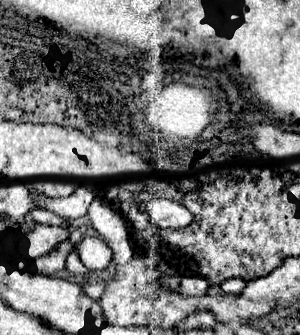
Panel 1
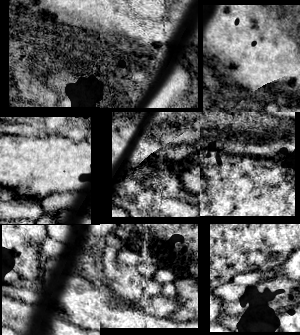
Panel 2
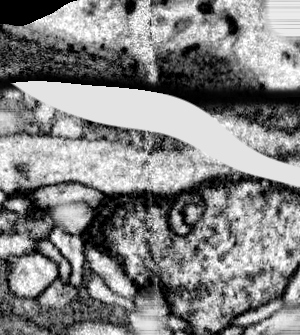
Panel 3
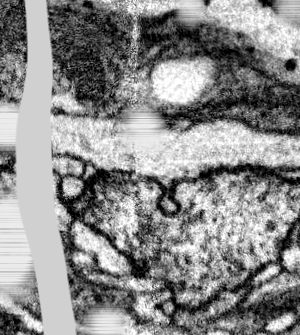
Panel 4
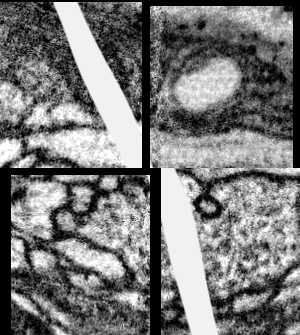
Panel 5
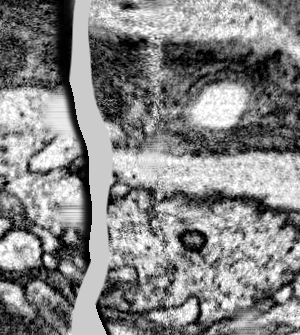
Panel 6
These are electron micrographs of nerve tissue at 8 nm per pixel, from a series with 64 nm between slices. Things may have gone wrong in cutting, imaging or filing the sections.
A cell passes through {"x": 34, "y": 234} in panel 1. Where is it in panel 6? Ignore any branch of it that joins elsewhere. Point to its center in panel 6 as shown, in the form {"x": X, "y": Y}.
{"x": 21, "y": 251}

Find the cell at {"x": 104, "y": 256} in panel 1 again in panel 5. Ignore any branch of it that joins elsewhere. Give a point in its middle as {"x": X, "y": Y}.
{"x": 25, "y": 204}

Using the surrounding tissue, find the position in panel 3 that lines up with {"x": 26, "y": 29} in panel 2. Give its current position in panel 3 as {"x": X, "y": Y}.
{"x": 10, "y": 59}

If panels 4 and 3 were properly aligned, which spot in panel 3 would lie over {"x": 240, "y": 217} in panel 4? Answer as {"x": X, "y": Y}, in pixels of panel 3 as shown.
{"x": 252, "y": 236}

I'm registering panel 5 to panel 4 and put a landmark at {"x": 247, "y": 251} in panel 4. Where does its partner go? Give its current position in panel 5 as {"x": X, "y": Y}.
{"x": 277, "y": 256}

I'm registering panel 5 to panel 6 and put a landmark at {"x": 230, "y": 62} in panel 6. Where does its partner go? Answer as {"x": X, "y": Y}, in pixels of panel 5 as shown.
{"x": 221, "y": 36}

